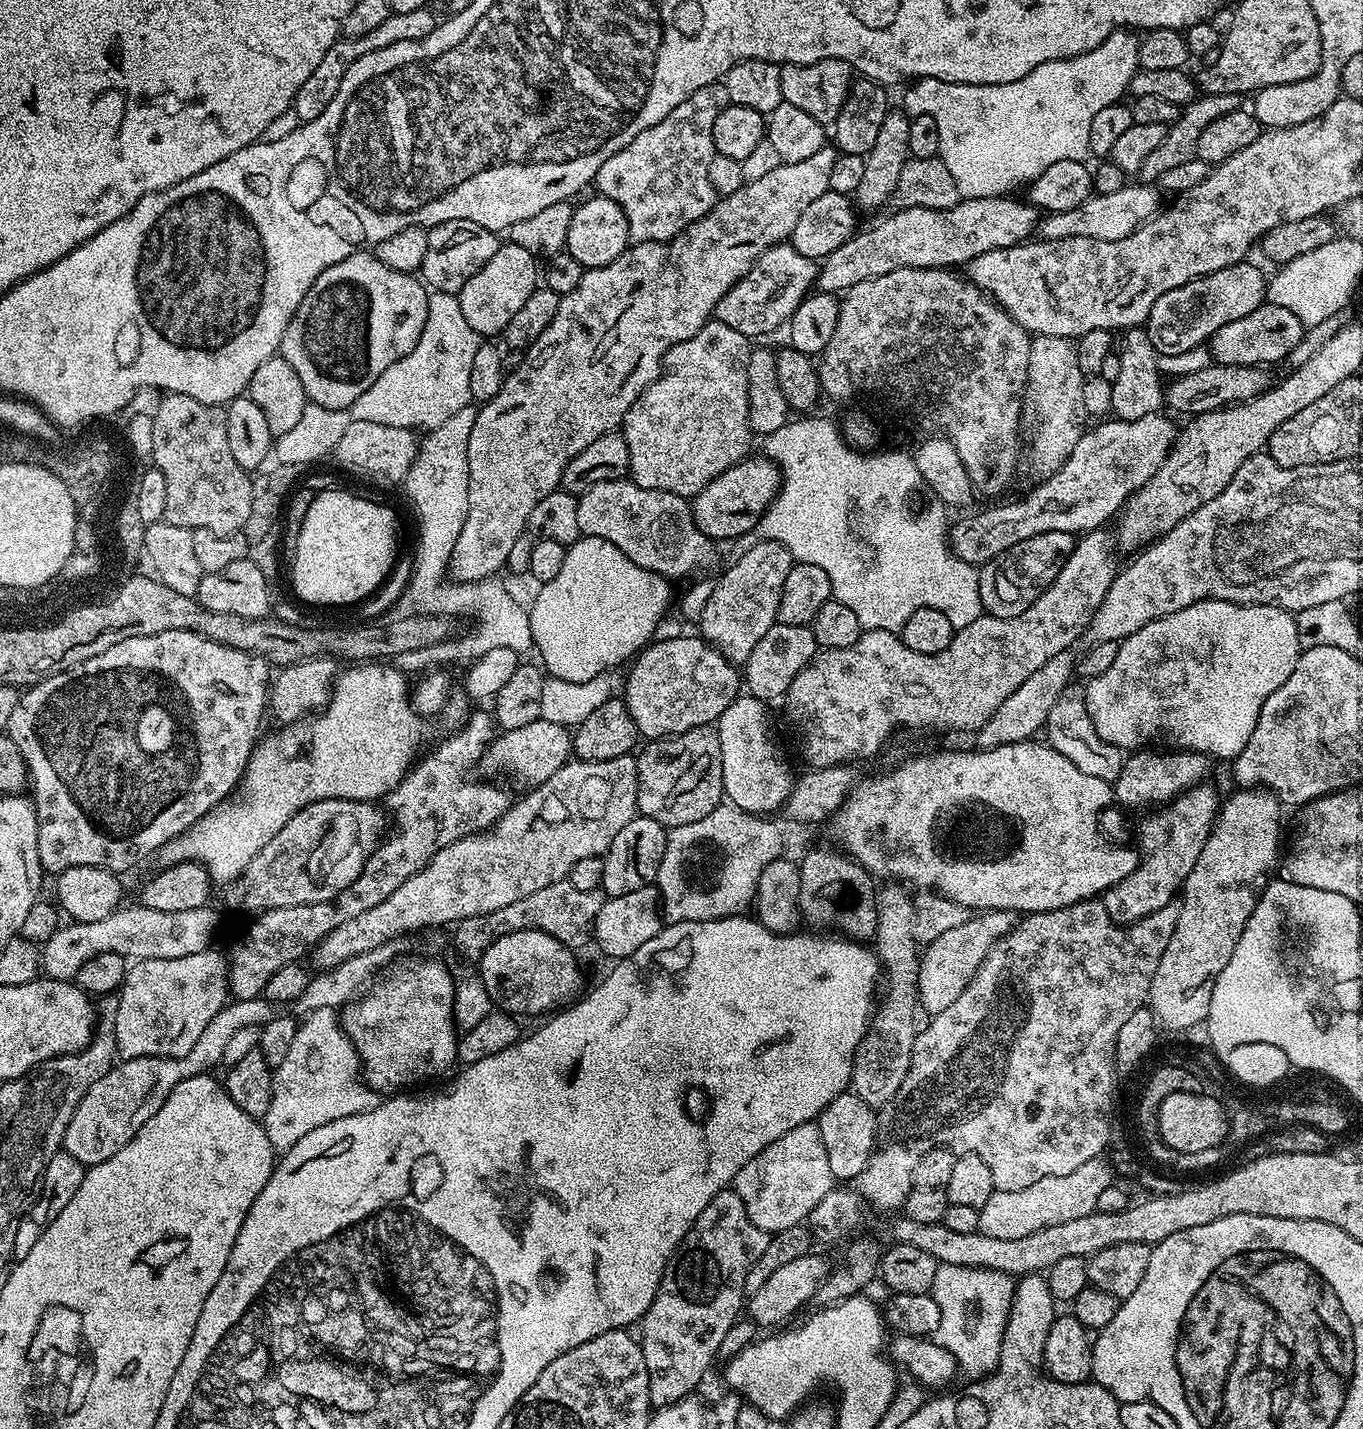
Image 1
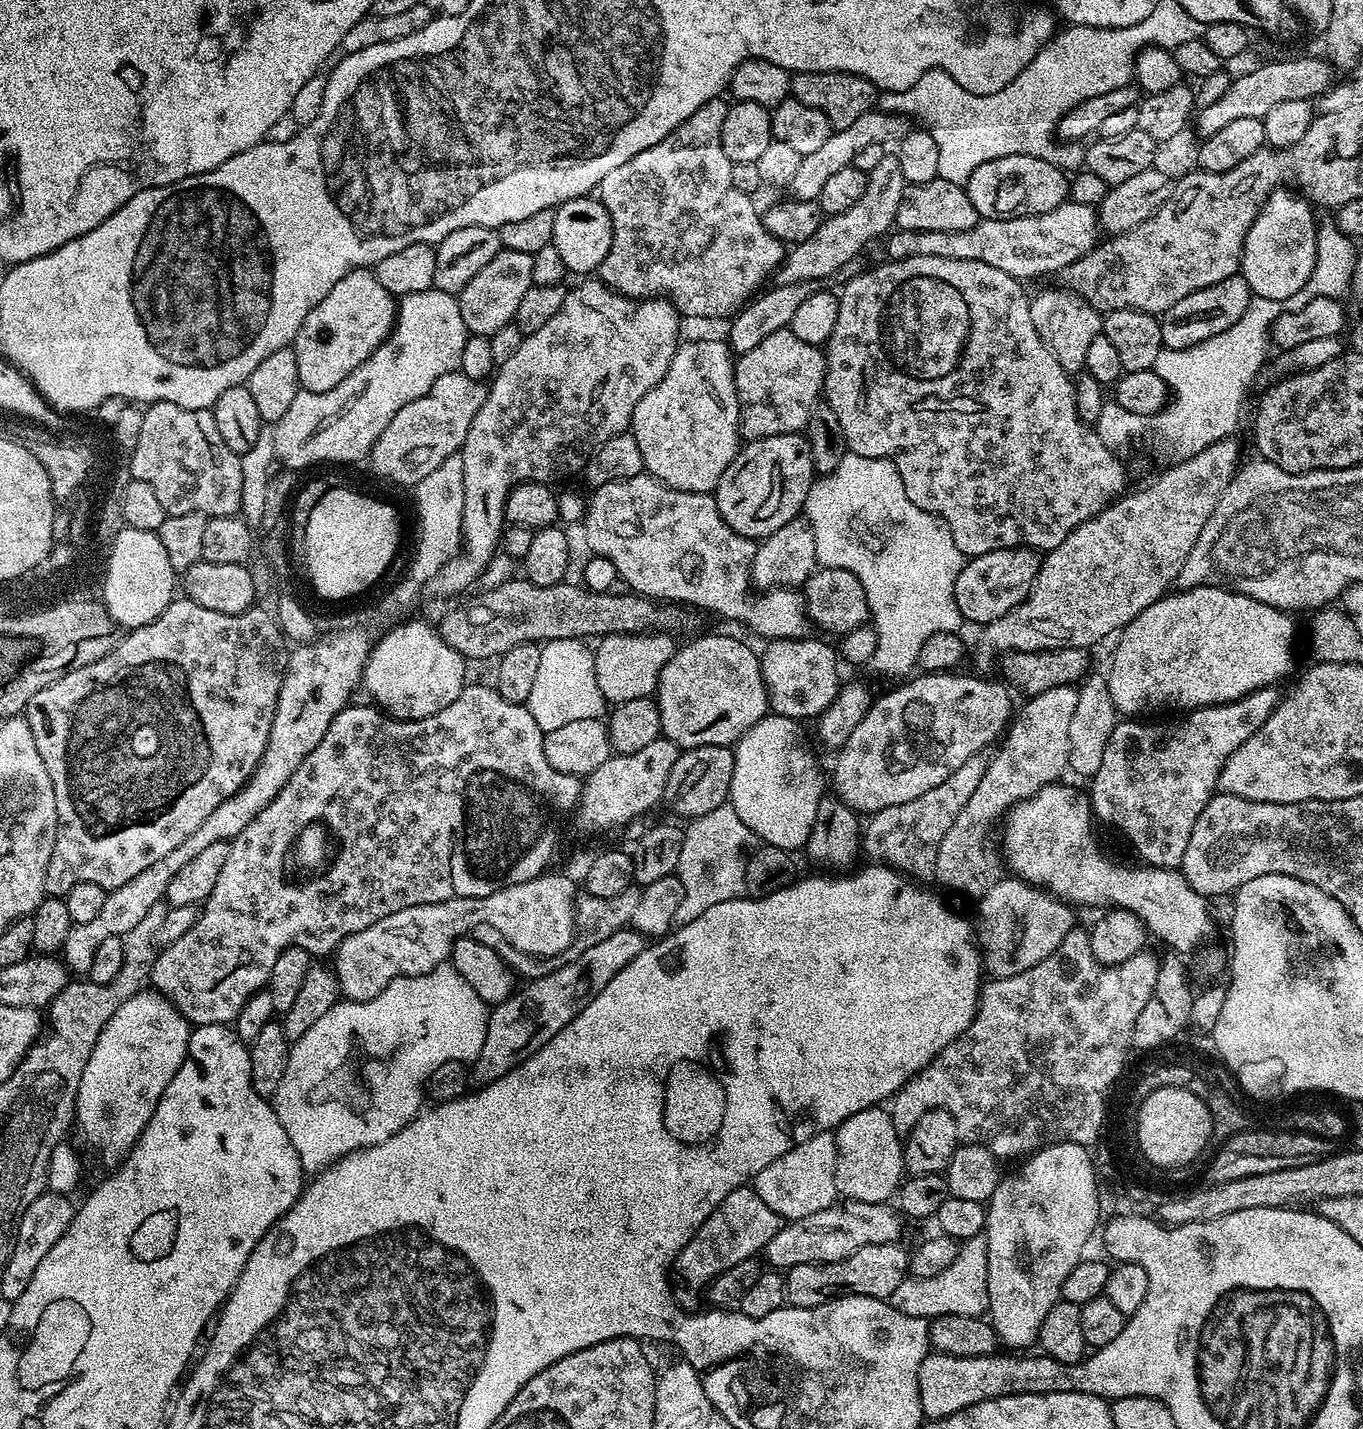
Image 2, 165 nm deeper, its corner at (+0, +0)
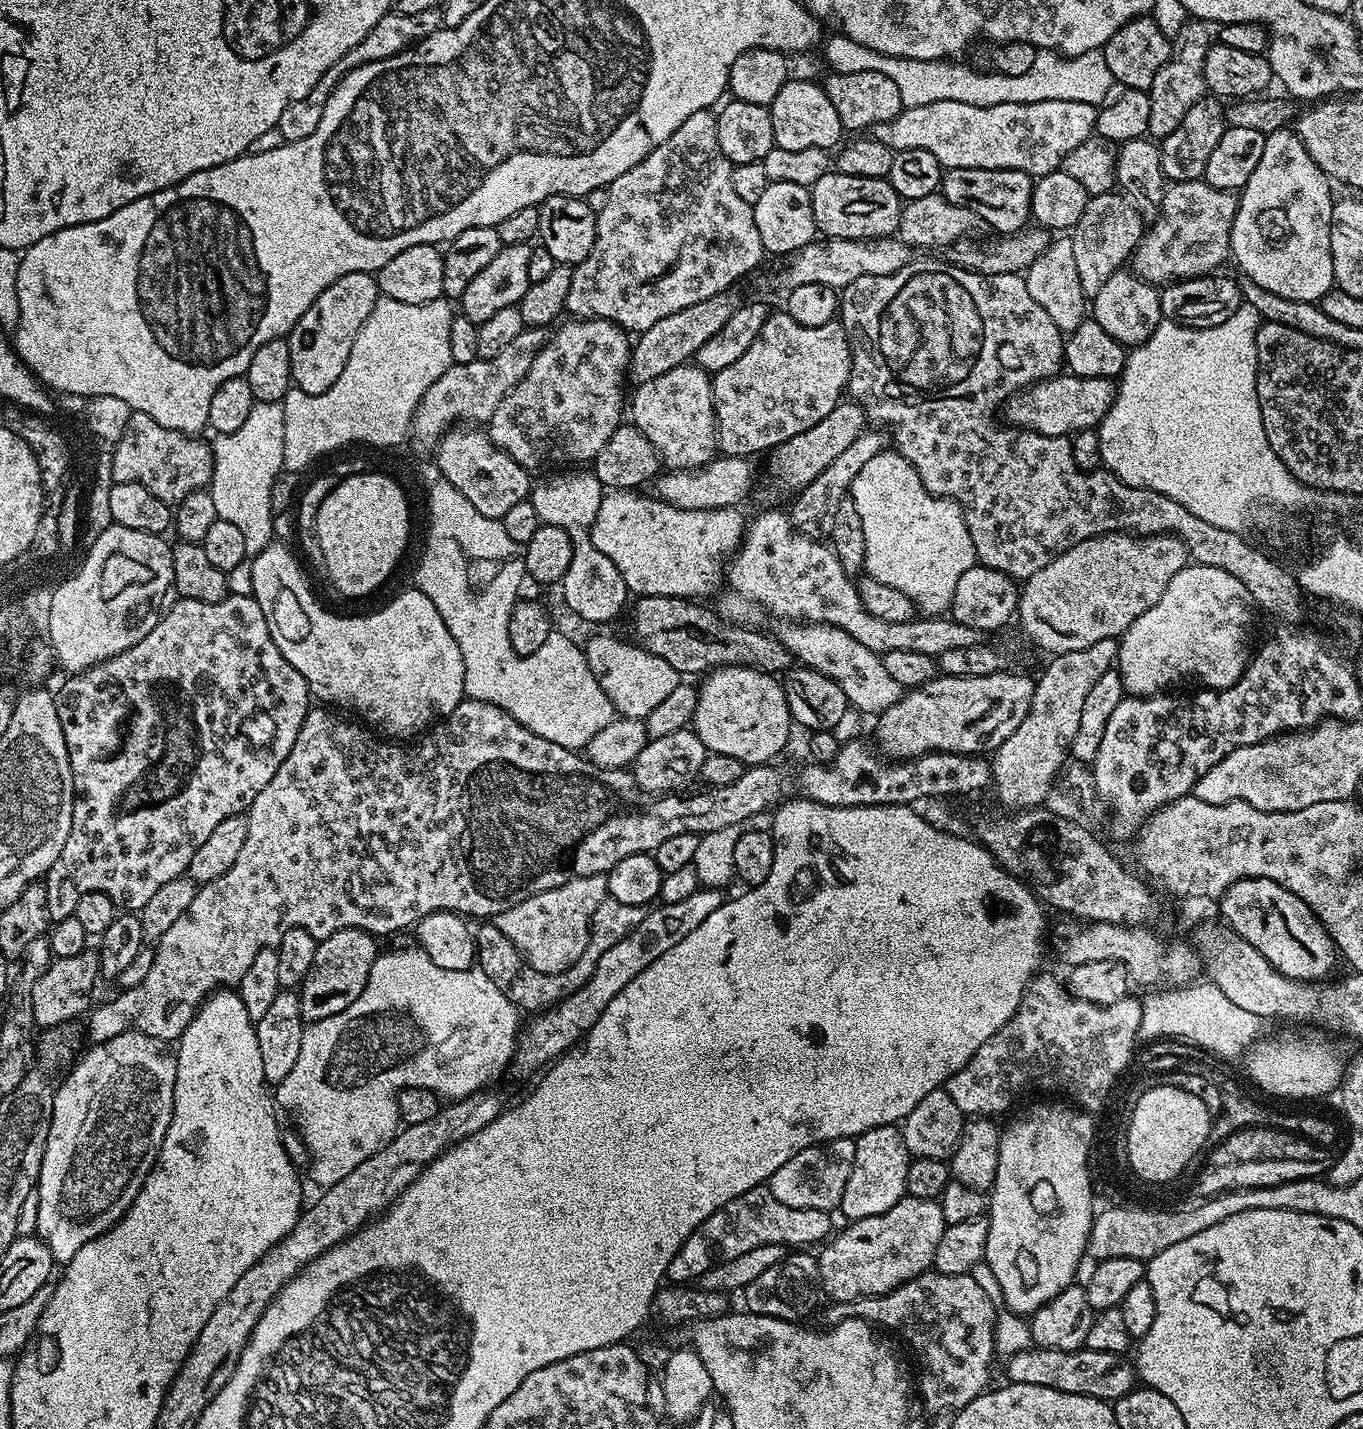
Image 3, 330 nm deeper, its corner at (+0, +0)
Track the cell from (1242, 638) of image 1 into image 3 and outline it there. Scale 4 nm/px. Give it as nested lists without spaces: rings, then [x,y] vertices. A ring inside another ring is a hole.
[[[1195,562],[1178,570],[1178,574],[1170,578],[1170,586],[1166,586],[1162,598],[1158,598],[1146,614],[1134,618],[1124,635],[1119,637],[1120,652],[1116,656],[1115,667],[1124,683],[1125,693],[1130,696],[1154,696],[1183,680],[1197,680],[1200,686],[1208,690],[1234,686],[1250,663],[1248,643],[1252,640],[1252,608],[1254,601],[1250,590],[1246,590],[1234,574]]]

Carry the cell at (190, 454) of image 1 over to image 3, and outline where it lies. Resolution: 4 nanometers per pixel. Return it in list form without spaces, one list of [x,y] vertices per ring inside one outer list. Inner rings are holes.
[[[133,412],[120,441],[112,448],[113,476],[117,484],[138,482],[169,506],[180,503],[186,494],[212,483],[212,450],[209,441],[158,426],[150,414]]]

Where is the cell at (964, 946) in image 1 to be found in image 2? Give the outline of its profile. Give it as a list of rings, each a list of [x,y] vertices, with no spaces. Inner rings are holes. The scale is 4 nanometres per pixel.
[[[1019,878],[1000,879],[997,884],[990,886],[990,890],[986,890],[984,896],[979,897],[978,904],[980,904],[981,926],[992,928],[992,941],[988,944],[989,952],[983,953],[982,960],[986,965],[987,975],[998,980],[1014,978],[1014,974],[1022,974],[1022,970],[1030,970],[1030,966],[1038,966],[1038,962],[1050,958],[1050,954],[1054,954],[1062,938],[1066,938],[1066,934],[1070,934],[1077,923],[1076,916],[1072,913],[1075,911],[1065,901]]]

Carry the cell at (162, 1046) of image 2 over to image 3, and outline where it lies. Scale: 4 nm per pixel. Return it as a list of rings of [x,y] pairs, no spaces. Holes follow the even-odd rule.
[[[123,1032],[114,1038],[110,1038],[105,1044],[92,1044],[89,1052],[79,1057],[73,1063],[68,1076],[64,1081],[59,1081],[56,1093],[54,1094],[54,1110],[50,1118],[50,1134],[46,1138],[46,1150],[42,1154],[42,1166],[40,1176],[36,1180],[38,1194],[37,1226],[35,1235],[44,1241],[44,1245],[50,1250],[53,1261],[63,1266],[86,1246],[94,1238],[98,1238],[103,1232],[109,1232],[126,1214],[126,1210],[134,1202],[138,1190],[146,1182],[150,1170],[156,1165],[158,1154],[162,1150],[162,1142],[166,1138],[166,1130],[170,1126],[172,1107],[174,1106],[174,1082],[176,1081],[176,1057],[166,1049],[165,1041],[147,1036],[141,1032]]]

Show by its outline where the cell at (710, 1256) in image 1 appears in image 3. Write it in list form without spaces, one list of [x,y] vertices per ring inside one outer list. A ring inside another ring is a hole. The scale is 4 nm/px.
[[[767,1186],[746,1190],[746,1194],[738,1194],[738,1198],[726,1202],[726,1206],[714,1210],[714,1214],[710,1214],[710,1218],[706,1218],[706,1222],[699,1224],[694,1234],[682,1242],[678,1254],[674,1254],[670,1262],[667,1279],[672,1282],[699,1281],[700,1276],[714,1265],[738,1258],[738,1254],[746,1254],[746,1250],[755,1250],[757,1246],[781,1244],[785,1250],[800,1250],[812,1246],[808,1244],[819,1245],[833,1231],[832,1218],[822,1210],[798,1210],[786,1206],[774,1198]]]

